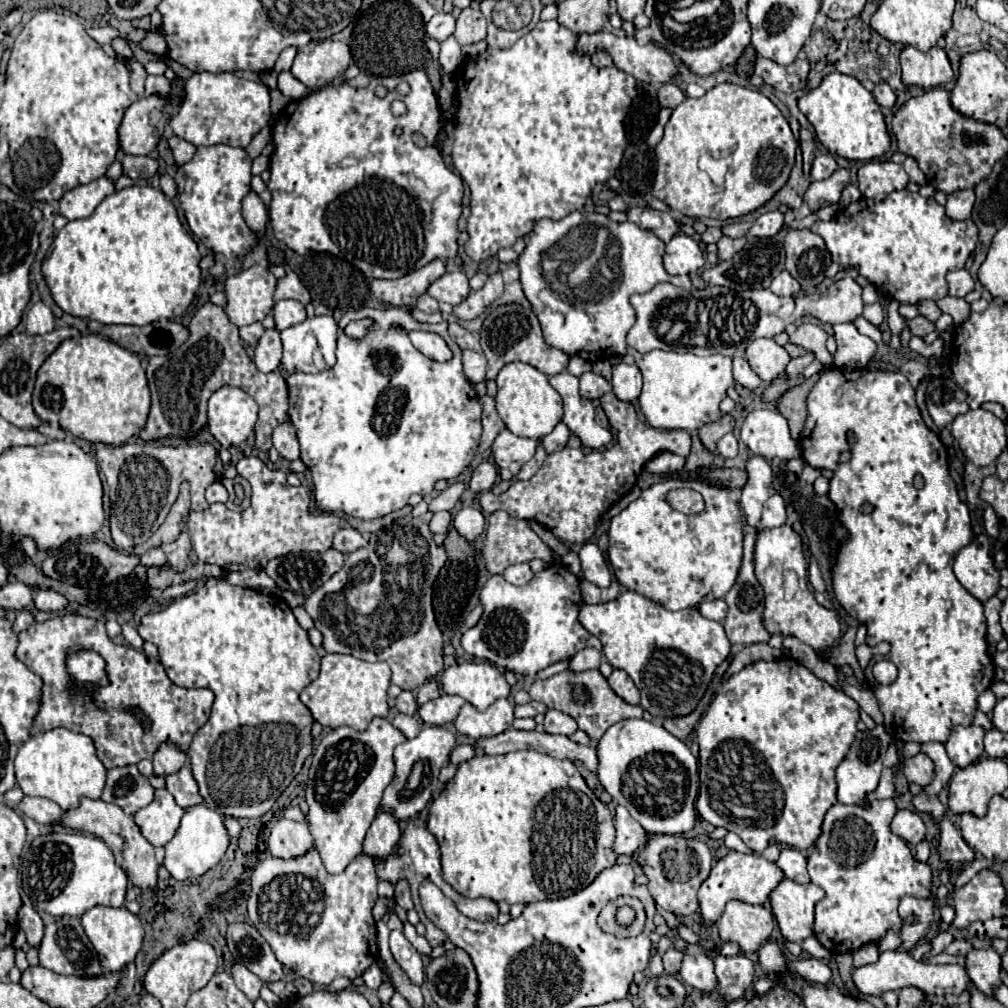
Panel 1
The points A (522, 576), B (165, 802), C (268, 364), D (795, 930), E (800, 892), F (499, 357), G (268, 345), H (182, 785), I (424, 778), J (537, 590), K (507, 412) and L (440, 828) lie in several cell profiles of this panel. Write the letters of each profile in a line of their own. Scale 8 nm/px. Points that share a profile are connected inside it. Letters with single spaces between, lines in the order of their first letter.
A
B
C G
D E
F
H
I
J
K
L

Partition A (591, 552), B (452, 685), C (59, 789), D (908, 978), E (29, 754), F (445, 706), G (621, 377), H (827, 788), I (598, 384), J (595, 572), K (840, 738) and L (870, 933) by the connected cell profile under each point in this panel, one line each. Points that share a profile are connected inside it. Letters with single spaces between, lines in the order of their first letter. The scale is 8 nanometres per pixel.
A J
B
C E
D
F
G
H K
I
L

